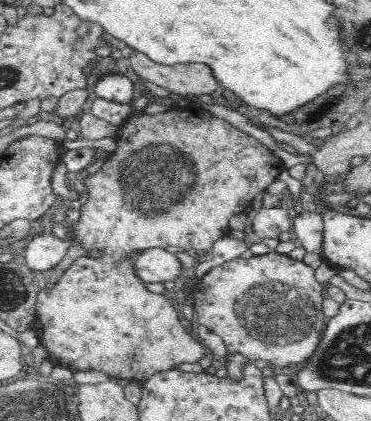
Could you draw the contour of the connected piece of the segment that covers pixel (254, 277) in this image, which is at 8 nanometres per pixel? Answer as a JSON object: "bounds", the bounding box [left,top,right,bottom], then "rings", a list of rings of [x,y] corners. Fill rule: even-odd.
{"bounds":[193,254,326,370],"rings":[[[260,254],[250,258],[233,258],[214,266],[198,281],[193,290],[193,312],[200,323],[208,326],[226,343],[228,348],[243,351],[249,361],[268,361],[276,369],[289,370],[306,362],[314,352],[320,332],[324,328],[326,316],[323,312],[326,284],[316,279],[316,270],[300,260],[294,260],[286,254]]]}

